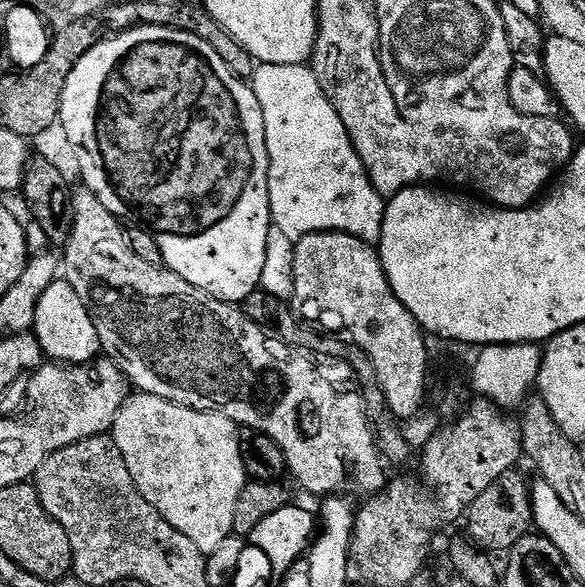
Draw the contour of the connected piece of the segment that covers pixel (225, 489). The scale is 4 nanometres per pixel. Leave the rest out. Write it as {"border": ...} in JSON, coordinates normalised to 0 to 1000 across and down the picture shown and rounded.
{"border":[[[251,668],[224,673],[198,705],[191,746],[205,773],[212,773],[212,787],[226,807],[226,821],[232,821],[232,835],[239,835],[244,848],[267,862],[274,882],[280,882],[287,896],[308,903],[308,910],[323,917],[347,944],[369,939],[376,923],[397,911],[403,855],[410,848],[410,835],[417,835],[424,821],[414,785],[417,750],[407,744],[407,736],[409,724],[383,705],[328,698]]]}

